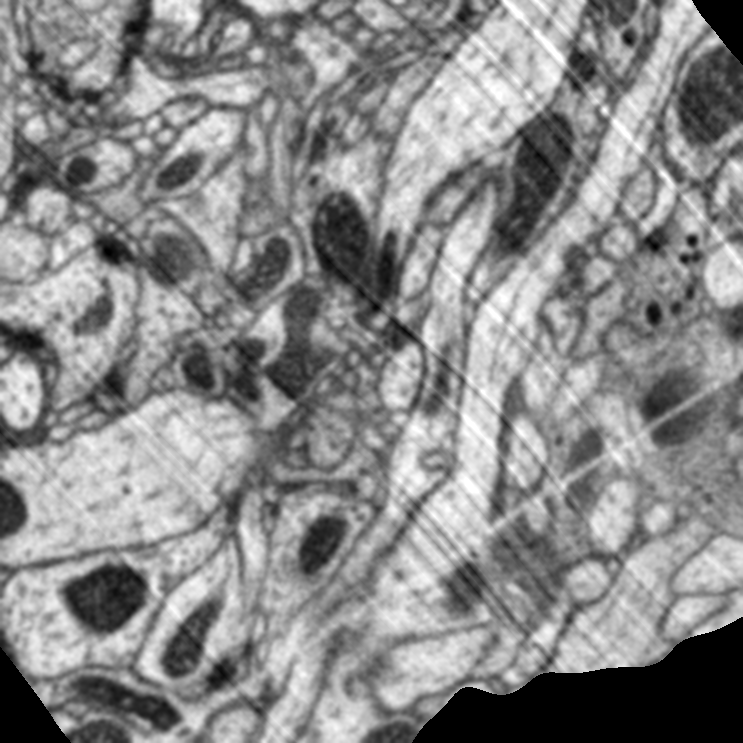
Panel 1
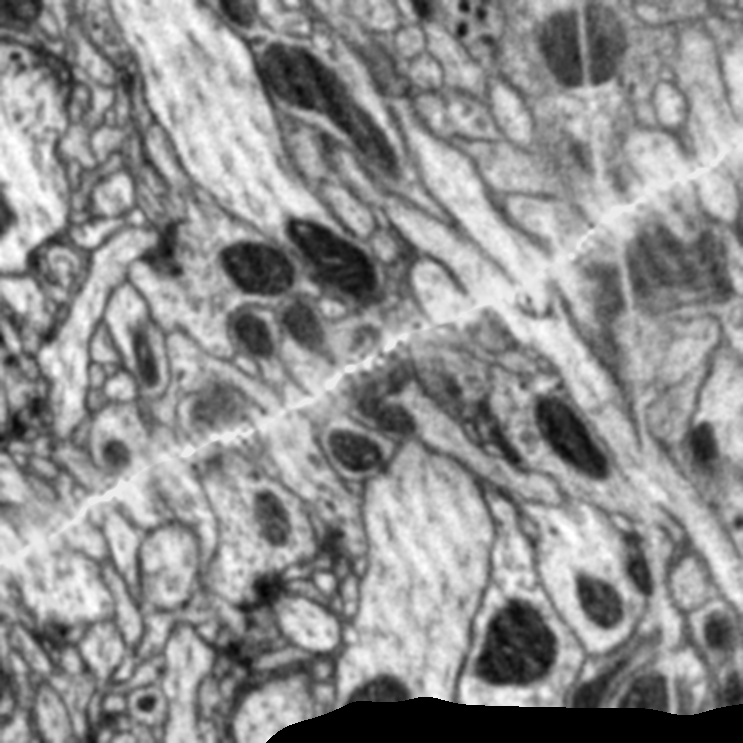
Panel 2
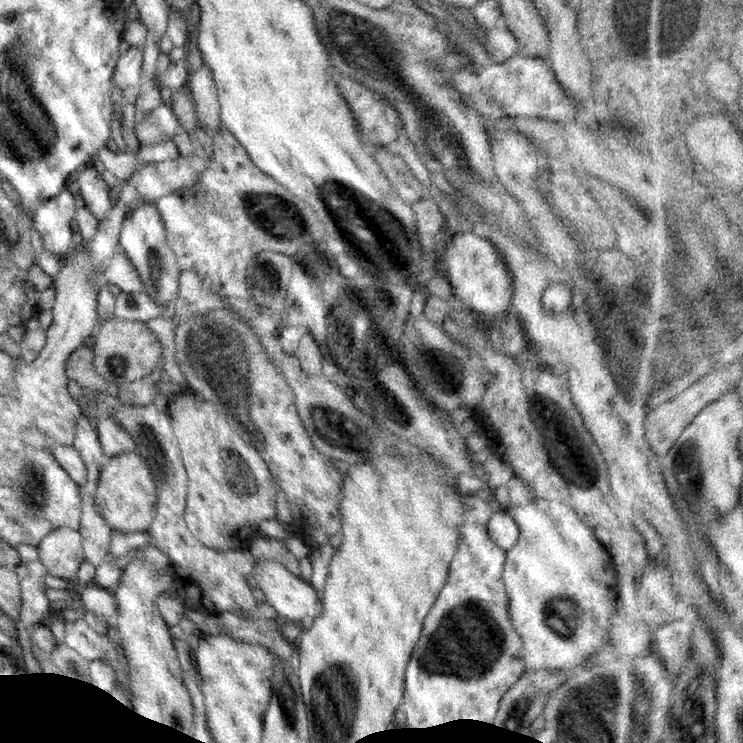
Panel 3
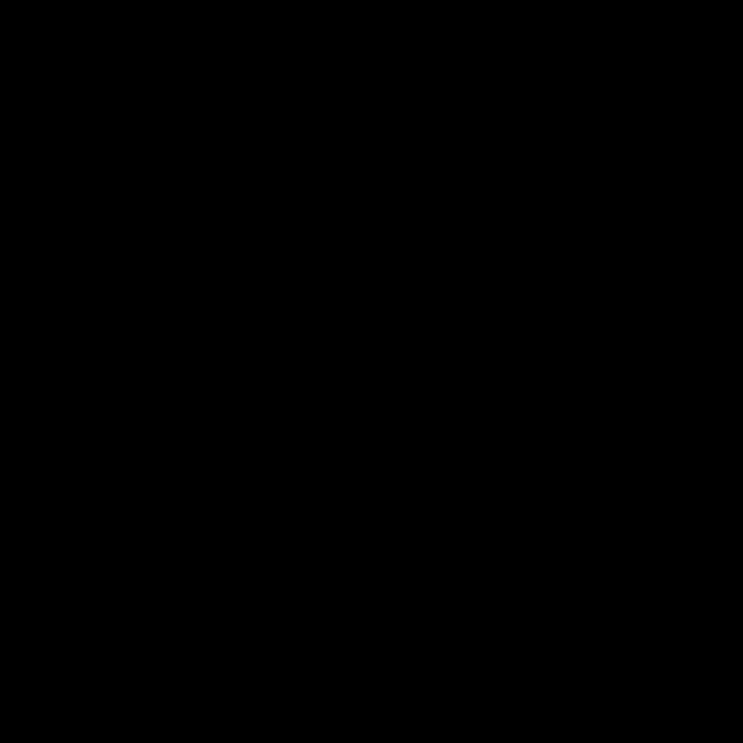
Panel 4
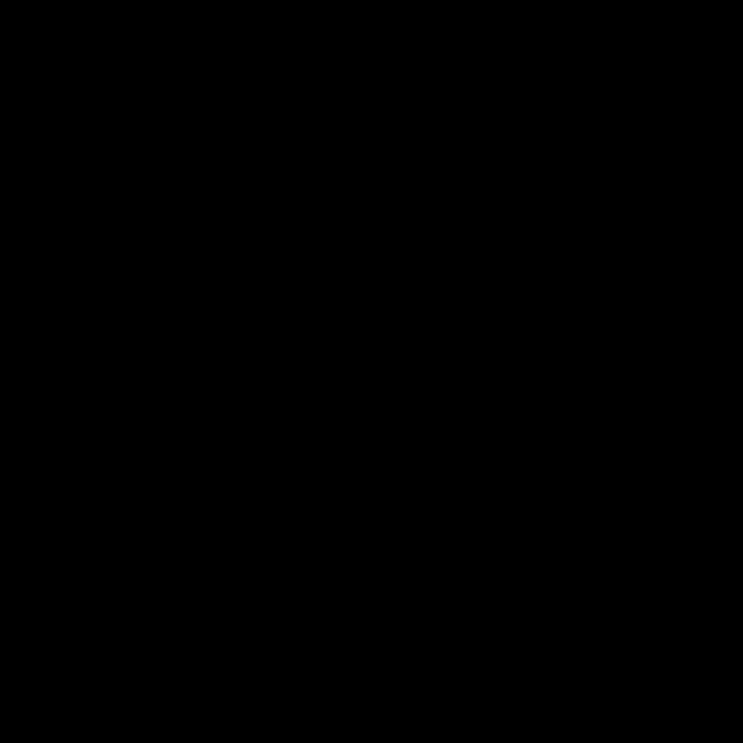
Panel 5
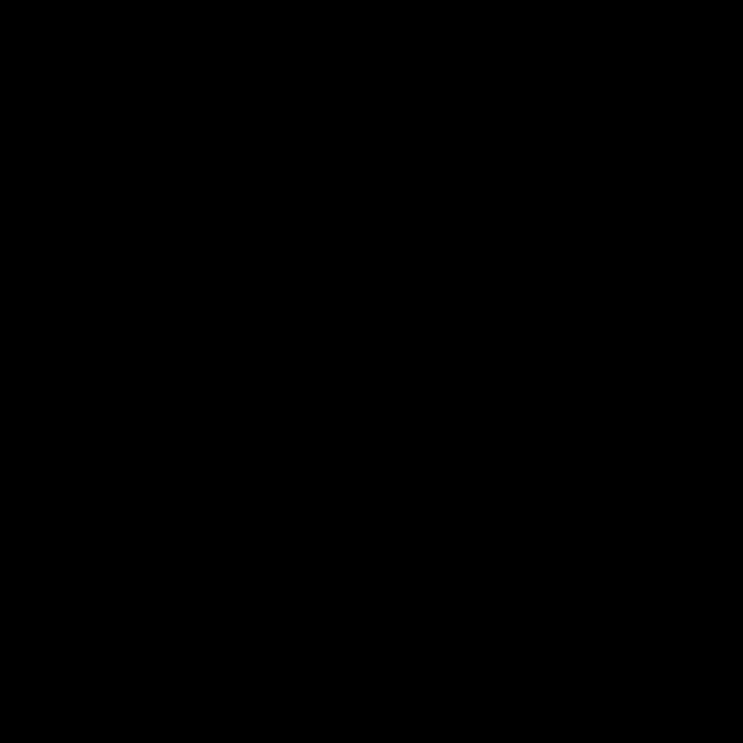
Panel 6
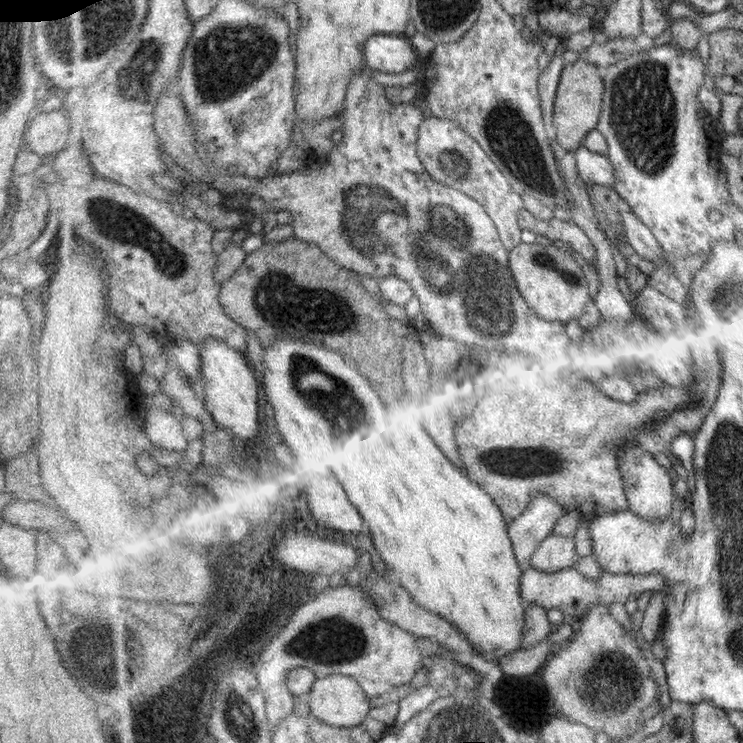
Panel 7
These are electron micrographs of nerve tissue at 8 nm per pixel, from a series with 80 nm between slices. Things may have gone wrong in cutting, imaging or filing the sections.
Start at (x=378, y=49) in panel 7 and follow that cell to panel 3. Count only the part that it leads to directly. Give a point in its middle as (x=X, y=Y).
(x=292, y=596)

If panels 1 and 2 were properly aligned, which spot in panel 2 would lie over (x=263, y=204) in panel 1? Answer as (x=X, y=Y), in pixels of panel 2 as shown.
(x=205, y=319)

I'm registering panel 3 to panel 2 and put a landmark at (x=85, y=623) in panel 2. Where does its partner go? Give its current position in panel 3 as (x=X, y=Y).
(x=48, y=521)

